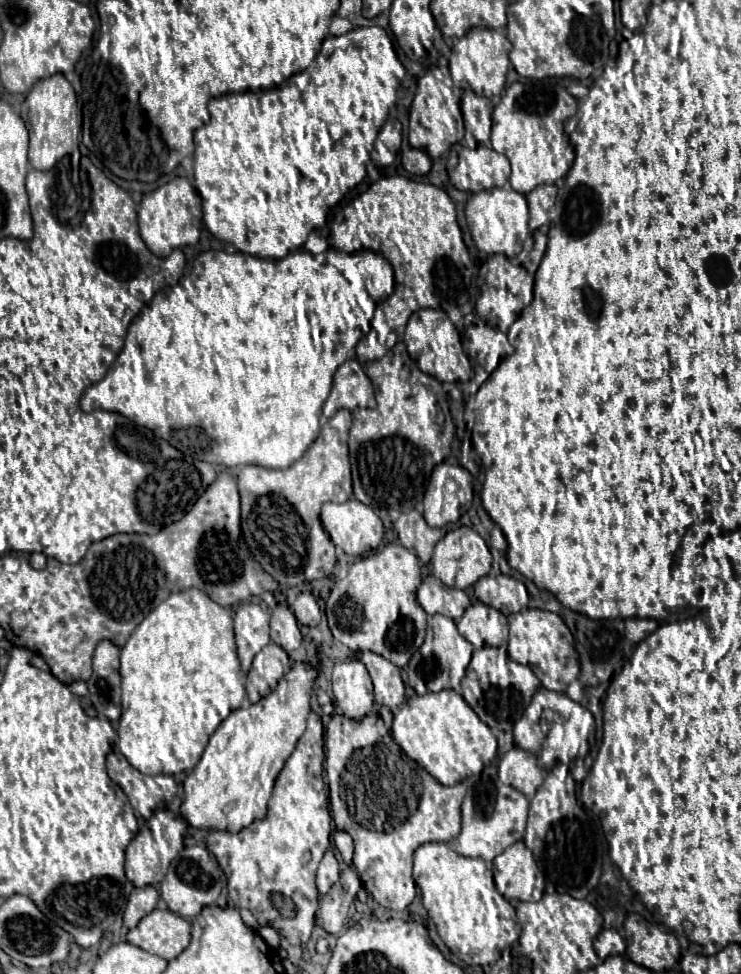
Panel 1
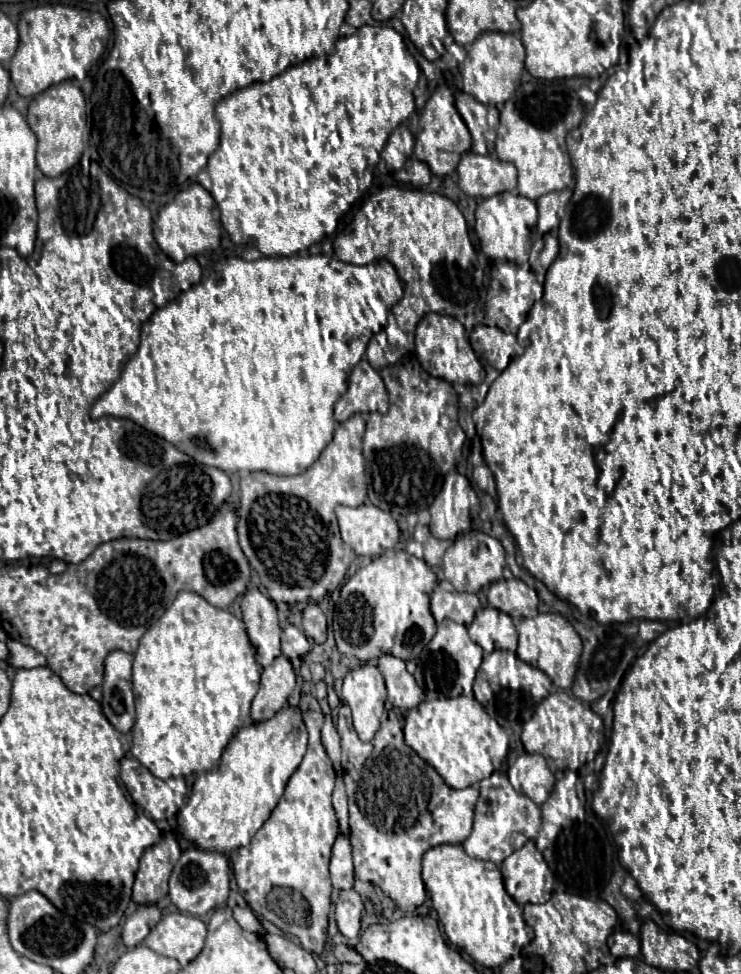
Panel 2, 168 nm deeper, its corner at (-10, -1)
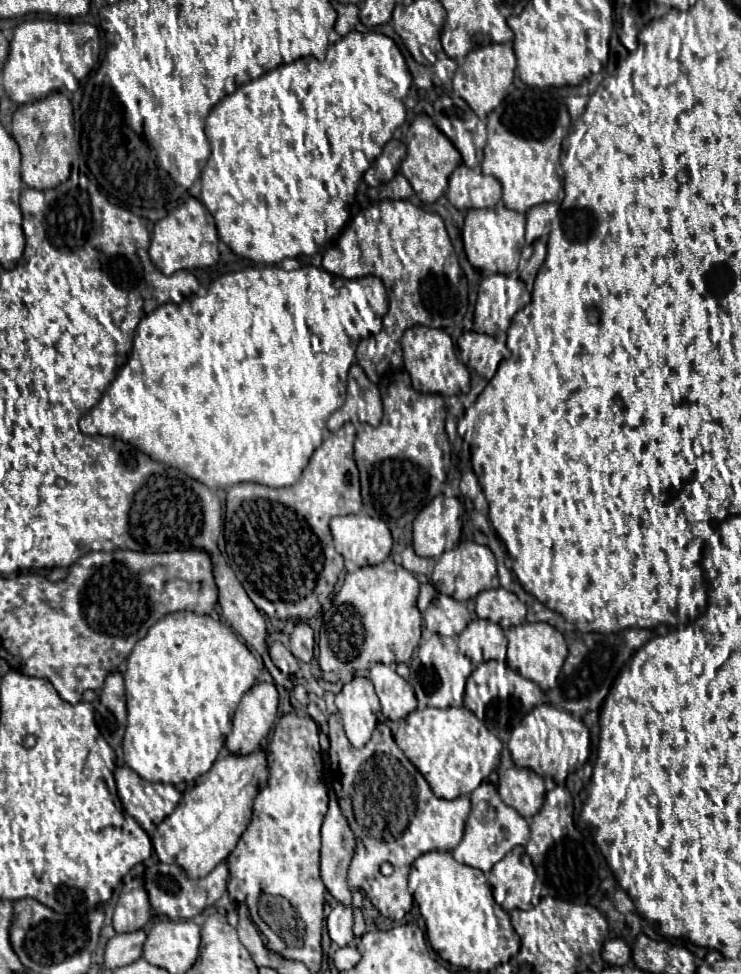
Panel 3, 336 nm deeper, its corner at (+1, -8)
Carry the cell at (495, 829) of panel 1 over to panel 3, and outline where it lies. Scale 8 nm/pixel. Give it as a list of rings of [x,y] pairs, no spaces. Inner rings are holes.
[[[482,783],[478,789],[472,791],[470,797],[472,797],[472,811],[466,821],[466,831],[464,831],[460,845],[452,851],[452,855],[458,863],[478,867],[488,875],[492,865],[500,861],[512,847],[528,843],[530,829],[528,829],[526,819],[516,809],[502,803],[492,783]]]

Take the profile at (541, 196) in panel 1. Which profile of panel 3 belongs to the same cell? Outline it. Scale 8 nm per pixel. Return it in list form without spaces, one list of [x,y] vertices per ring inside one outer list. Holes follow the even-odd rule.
[[[542,203],[532,207],[526,213],[526,243],[530,245],[532,241],[548,235],[552,219],[558,216],[559,205],[557,203]]]

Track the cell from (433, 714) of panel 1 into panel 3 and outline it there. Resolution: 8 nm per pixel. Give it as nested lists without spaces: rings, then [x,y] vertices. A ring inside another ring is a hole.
[[[466,707],[416,709],[400,725],[394,739],[440,799],[470,795],[498,767],[502,751],[502,741]]]

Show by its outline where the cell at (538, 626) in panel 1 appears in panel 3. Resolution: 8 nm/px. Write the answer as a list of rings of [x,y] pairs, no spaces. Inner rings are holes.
[[[522,623],[522,625],[516,625],[508,631],[506,659],[499,662],[506,662],[512,671],[534,681],[542,691],[548,691],[556,685],[556,677],[562,669],[566,655],[568,655],[566,641],[564,641],[562,633],[556,631],[552,625],[548,625],[548,623]]]

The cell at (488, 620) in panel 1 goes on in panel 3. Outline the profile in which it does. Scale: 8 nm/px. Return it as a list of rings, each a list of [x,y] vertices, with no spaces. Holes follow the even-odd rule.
[[[476,619],[458,637],[460,651],[472,659],[474,665],[482,661],[504,661],[506,659],[506,637],[496,623]]]

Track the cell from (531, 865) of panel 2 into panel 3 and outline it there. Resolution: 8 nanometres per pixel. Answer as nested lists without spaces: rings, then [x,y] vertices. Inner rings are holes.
[[[514,847],[500,859],[488,877],[496,903],[504,911],[532,909],[540,903],[542,882],[524,847]]]

